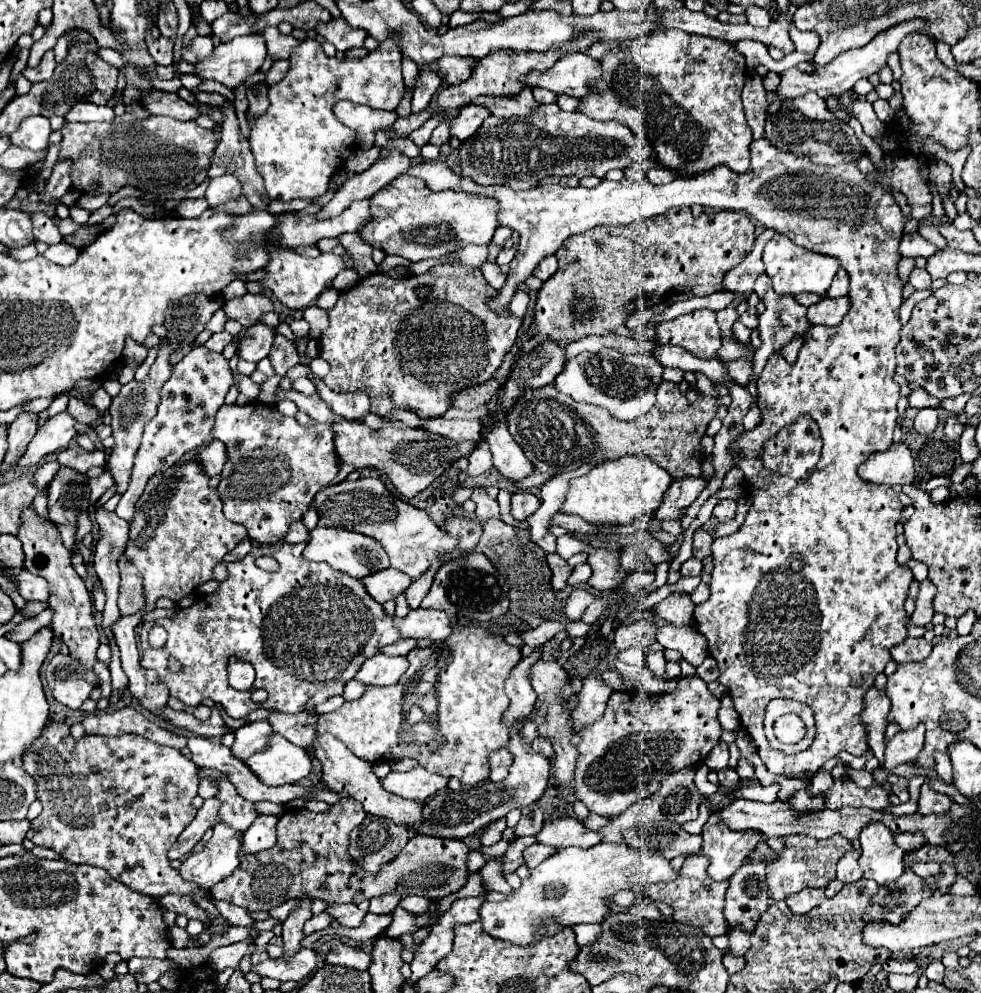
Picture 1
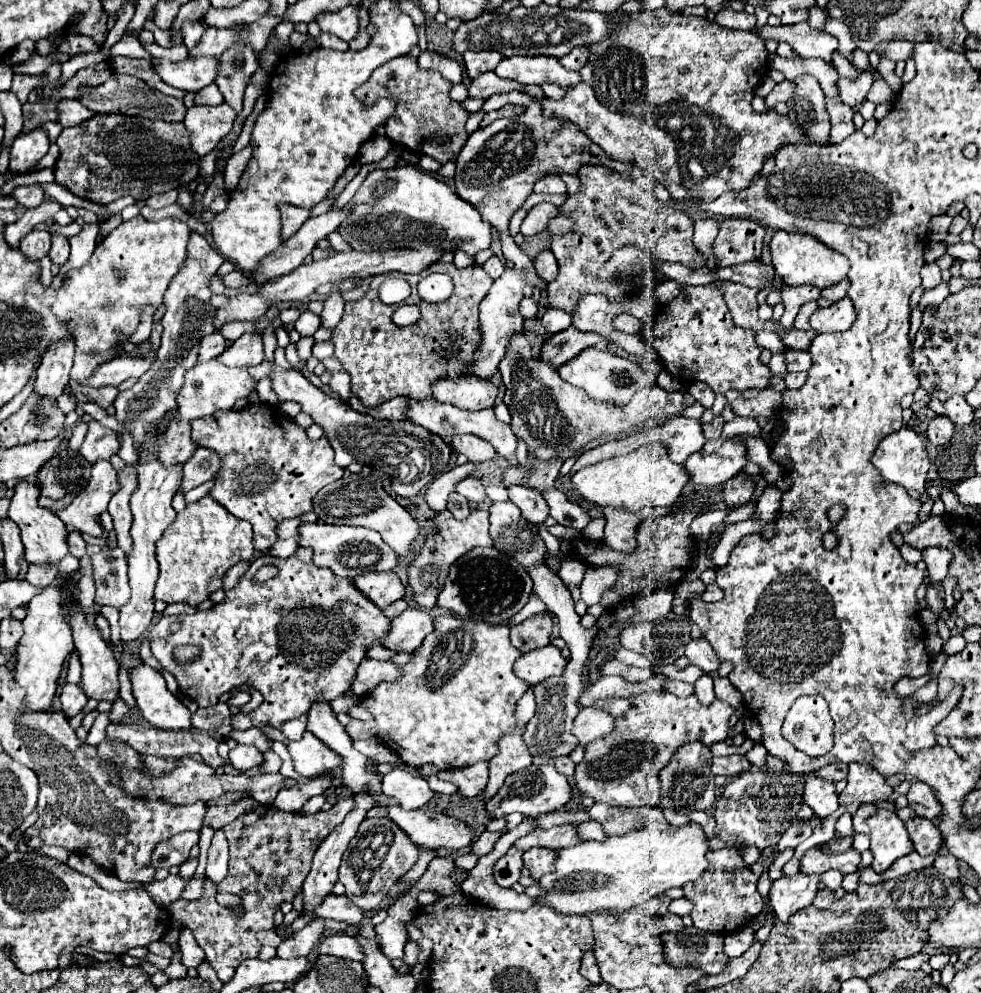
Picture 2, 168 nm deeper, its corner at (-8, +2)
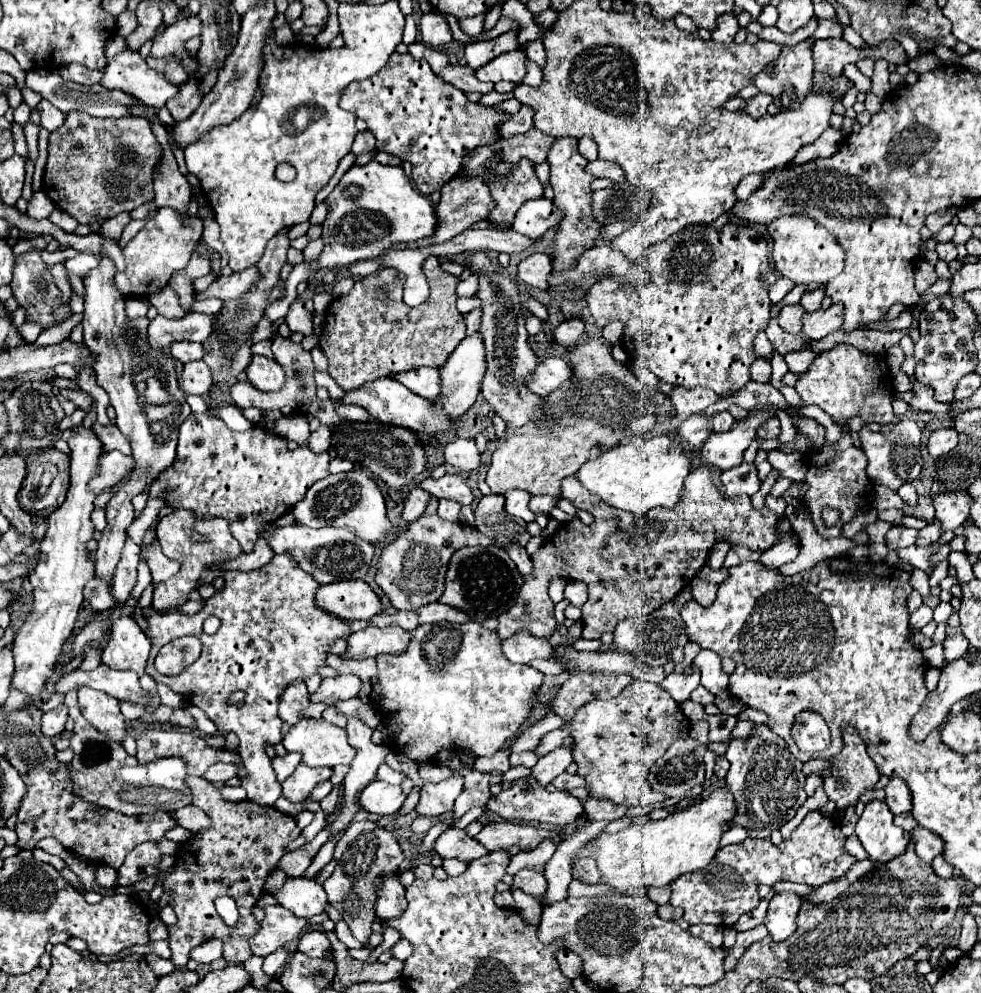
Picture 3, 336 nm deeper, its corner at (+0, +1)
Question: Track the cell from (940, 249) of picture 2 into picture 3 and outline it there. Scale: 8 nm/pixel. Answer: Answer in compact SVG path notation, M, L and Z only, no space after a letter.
M938 243L938 247L936 247L936 253L938 253L938 257L942 259L942 261L952 261L952 259L956 259L956 247L954 247L954 243Z

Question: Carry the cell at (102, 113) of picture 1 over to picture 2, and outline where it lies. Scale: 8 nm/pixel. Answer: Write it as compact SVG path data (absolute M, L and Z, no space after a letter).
M60 100L56 104L56 112L58 112L58 124L62 128L68 128L68 126L76 126L80 124L82 120L88 120L94 112L90 112L86 106L78 104L78 100Z

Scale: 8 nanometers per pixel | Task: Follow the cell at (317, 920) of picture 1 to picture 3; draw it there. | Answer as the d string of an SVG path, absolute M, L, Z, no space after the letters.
M282 945L280 949L276 949L274 953L270 953L270 955L264 959L264 967L262 967L264 973L270 975L270 977L274 977L274 975L286 965L288 957L290 957L290 949L288 949L286 945Z

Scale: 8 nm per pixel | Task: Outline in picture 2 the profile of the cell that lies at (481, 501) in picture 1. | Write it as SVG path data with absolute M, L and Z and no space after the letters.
M468 476L468 478L460 480L460 482L456 484L456 492L458 492L460 496L464 496L466 500L472 500L472 502L484 502L484 500L488 498L486 492L484 492L482 482L476 480L474 476Z

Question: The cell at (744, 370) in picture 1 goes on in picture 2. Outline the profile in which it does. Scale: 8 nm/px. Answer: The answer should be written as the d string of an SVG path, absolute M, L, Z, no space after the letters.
M714 284L682 288L672 302L658 306L644 324L642 340L660 354L664 370L684 382L706 382L718 394L750 388L764 390L768 386L770 370L758 360L762 346L756 344L756 330L738 328L732 322L722 290Z

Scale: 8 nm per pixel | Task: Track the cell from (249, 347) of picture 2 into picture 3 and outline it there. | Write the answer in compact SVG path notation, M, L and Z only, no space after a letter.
M202 359L184 365L180 387L186 395L190 395L190 393L196 393L196 395L208 393L208 389L212 389L212 385L216 385L214 373L210 371L210 367Z

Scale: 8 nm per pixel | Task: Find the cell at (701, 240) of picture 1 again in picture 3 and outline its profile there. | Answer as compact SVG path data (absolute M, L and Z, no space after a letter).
M564 137L556 139L550 153L550 173L552 173L552 189L554 189L554 205L562 211L562 221L558 223L558 231L554 237L554 251L552 251L552 267L554 273L564 273L578 263L578 255L582 255L586 249L592 249L594 245L602 243L602 231L604 227L594 219L592 215L592 187L590 183L596 179L592 173L586 171L586 159L578 153L576 147L578 139Z

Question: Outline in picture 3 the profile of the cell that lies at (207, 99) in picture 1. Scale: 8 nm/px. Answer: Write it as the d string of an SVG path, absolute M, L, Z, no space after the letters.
M192 77L182 85L178 95L174 95L170 101L166 101L166 107L170 109L174 121L182 121L182 119L190 117L194 113L194 109L198 109L200 101L202 101L200 81L196 77Z

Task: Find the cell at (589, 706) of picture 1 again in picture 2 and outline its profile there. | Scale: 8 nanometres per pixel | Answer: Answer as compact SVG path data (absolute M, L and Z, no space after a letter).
M586 706L586 708L580 708L580 712L574 720L572 734L578 738L578 746L586 746L586 744L606 736L612 728L614 728L614 722L610 720L610 716L606 716L606 712L598 712L598 710Z

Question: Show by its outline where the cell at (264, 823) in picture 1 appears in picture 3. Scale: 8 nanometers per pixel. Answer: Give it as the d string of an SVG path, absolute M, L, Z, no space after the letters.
M298 765L296 771L286 781L282 781L282 795L292 803L300 803L308 799L308 795L316 785L320 785L322 781L328 781L330 777L332 777L330 767Z

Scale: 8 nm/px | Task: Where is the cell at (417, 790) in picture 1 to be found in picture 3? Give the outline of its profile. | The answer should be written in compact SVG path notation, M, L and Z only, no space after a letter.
M372 781L360 793L362 807L376 815L396 813L404 801L406 793L402 791L402 785L388 785L386 781Z

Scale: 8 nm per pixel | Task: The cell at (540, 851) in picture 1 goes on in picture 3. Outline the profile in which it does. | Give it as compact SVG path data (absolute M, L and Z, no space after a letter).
M524 867L514 875L514 885L520 887L524 893L528 895L542 895L546 893L546 877L532 869L532 867Z

